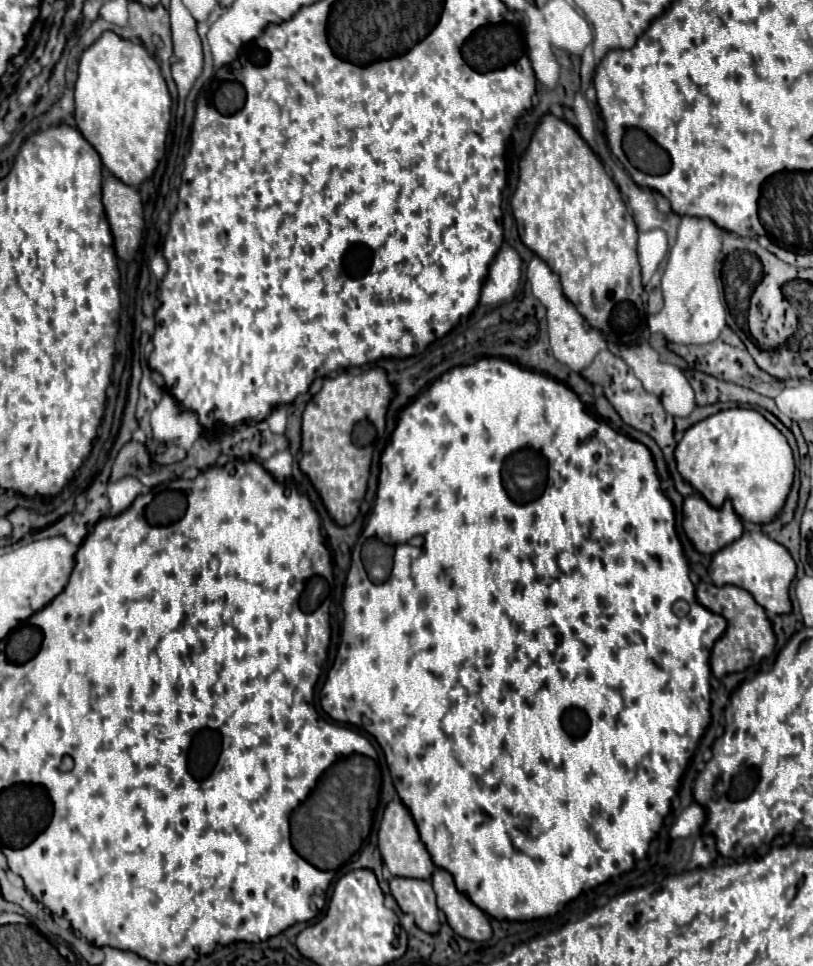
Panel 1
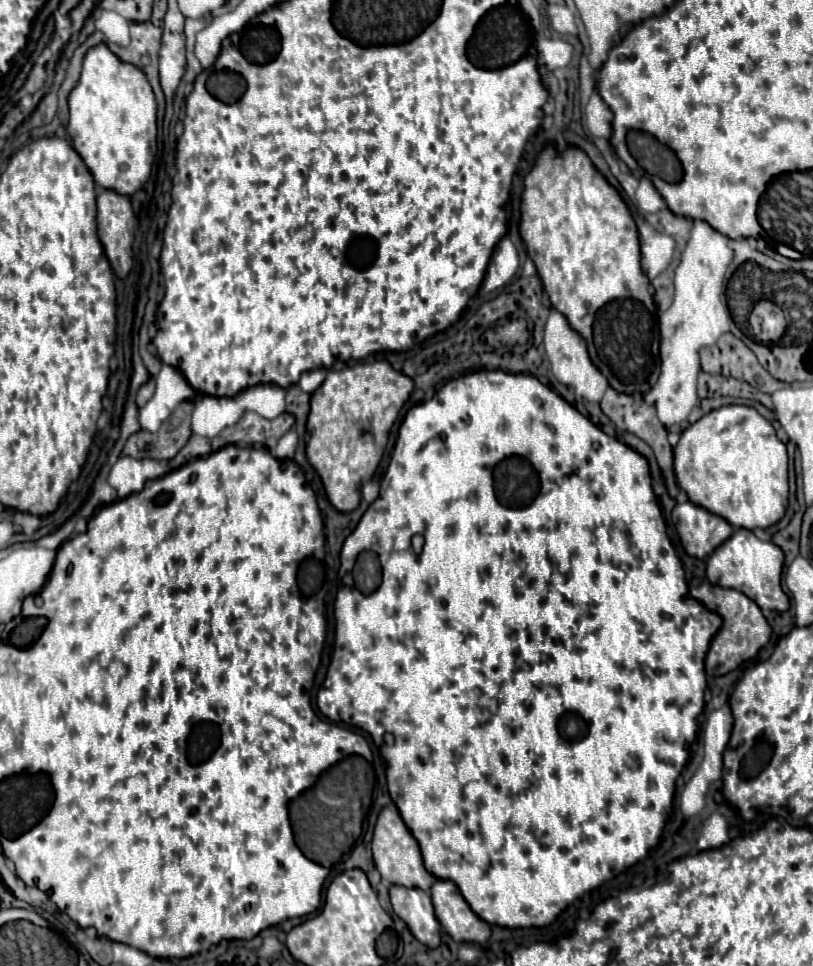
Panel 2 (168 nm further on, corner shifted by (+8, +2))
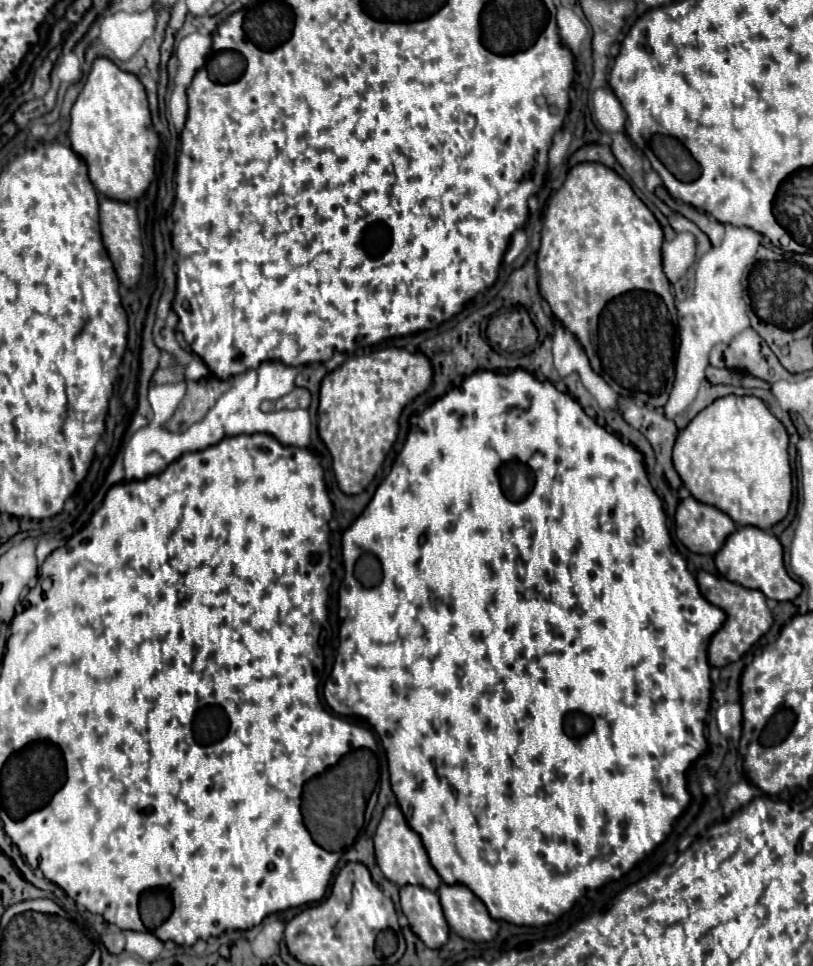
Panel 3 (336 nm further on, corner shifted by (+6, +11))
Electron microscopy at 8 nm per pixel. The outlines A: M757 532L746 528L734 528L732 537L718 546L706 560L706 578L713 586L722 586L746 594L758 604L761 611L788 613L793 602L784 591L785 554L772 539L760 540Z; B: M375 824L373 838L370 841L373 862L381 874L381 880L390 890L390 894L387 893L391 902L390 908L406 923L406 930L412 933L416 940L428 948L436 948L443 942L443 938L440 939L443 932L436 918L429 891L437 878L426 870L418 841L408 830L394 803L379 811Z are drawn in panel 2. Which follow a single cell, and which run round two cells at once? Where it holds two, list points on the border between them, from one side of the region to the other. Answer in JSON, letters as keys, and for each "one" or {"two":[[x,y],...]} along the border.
{"A":"one","B":{"two":[[387,886],[389,884],[399,884],[408,887],[418,887],[428,892]]}}

